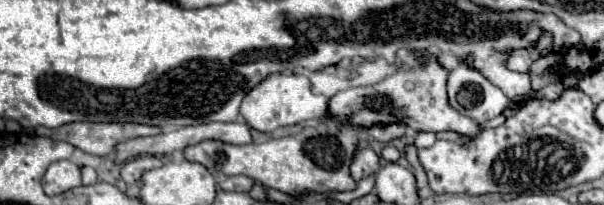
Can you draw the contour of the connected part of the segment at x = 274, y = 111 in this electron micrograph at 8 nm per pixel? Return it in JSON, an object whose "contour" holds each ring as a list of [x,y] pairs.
{"contour":[[[271,73],[269,77],[265,77],[265,81],[261,81],[261,85],[255,85],[243,97],[241,115],[249,123],[249,127],[271,133],[279,127],[303,123],[307,119],[327,119],[329,117],[329,97],[313,93],[311,81],[305,75]]]}

